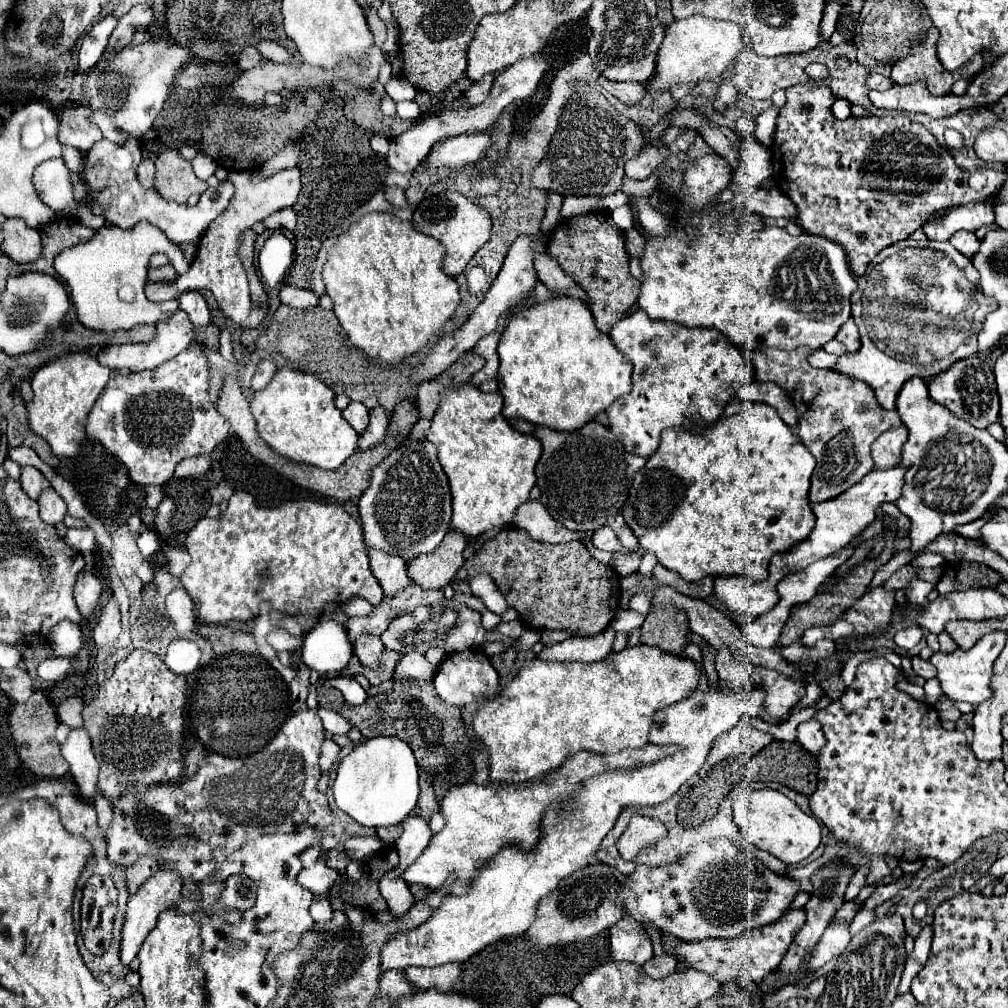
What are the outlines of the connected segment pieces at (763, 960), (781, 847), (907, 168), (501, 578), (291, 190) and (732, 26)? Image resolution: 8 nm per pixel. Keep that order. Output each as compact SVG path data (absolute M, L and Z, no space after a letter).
M791 910L791 914L783 914L781 920L777 920L777 924L767 924L765 928L753 928L753 932L743 932L739 938L723 940L723 948L721 948L721 938L709 938L709 940L701 940L701 942L685 942L685 940L675 938L673 952L681 960L687 960L695 970L705 972L719 982L737 980L741 976L747 976L749 980L759 982L777 964L781 964L789 944L793 942L795 934L799 932L799 928L803 924L805 924L805 912Z
M751 790L741 794L747 796L743 796L743 806L733 806L733 820L747 844L773 854L785 864L799 864L819 846L821 826L785 794L779 790Z
M807 80L807 82L801 82L801 84L797 84L797 86L787 88L785 92L787 92L787 102L785 102L785 106L781 108L781 114L779 114L779 118L777 118L777 130L775 130L775 134L773 134L773 146L771 146L771 152L773 152L773 160L771 160L771 162L773 162L773 174L771 174L771 178L775 180L777 188L779 188L783 194L787 194L787 196L793 200L793 204L797 206L797 224L799 224L805 232L809 232L809 234L825 236L825 238L829 238L829 240L841 244L841 246L845 248L847 262L849 262L851 270L853 270L857 276L863 276L863 274L865 274L867 264L869 264L883 248L887 248L887 246L891 246L891 244L895 244L895 242L899 242L899 240L909 238L917 228L921 228L925 222L929 222L937 212L947 210L947 208L951 208L951 206L969 204L969 202L991 202L991 200L997 198L999 190L1001 190L1003 184L1005 184L1005 178L1007 178L1005 172L997 172L997 170L991 170L991 168L983 168L983 170L981 170L983 176L985 176L983 188L979 188L979 190L971 188L971 186L969 186L969 176L971 176L971 172L961 170L961 168L955 164L951 152L949 152L945 146L941 146L941 144L937 142L937 138L935 138L923 124L919 124L919 122L915 122L915 120L911 120L911 118L907 118L907 116L903 116L903 114L887 114L887 116L873 116L873 114L871 114L871 116L861 116L861 118L835 120L835 116L833 116L833 112L831 112L831 106L833 106L833 102L835 102L835 96L833 96L833 92L831 92L829 86L817 84L817 82L813 82L813 80Z
M507 526L499 530L493 538L487 538L479 544L475 556L471 560L465 560L463 564L469 578L477 574L489 574L503 596L507 598L507 604L519 612L519 620L529 628L539 630L573 630L577 636L593 636L603 632L609 622L615 618L619 610L619 598L621 598L621 586L619 586L619 574L597 562L583 542L567 542L567 544L545 544L533 540L523 528Z
M289 168L279 174L273 174L271 178L255 178L251 180L251 172L231 172L229 178L235 184L235 196L231 198L229 206L209 224L205 236L199 240L197 248L197 258L193 260L191 268L177 276L173 282L167 284L155 284L149 282L145 286L147 298L153 302L163 302L177 298L179 294L187 290L209 290L213 292L221 312L235 322L241 328L247 328L247 318L251 312L251 298L249 298L249 286L247 286L247 274L243 264L239 262L239 246L241 246L241 236L245 230L249 230L255 222L263 222L267 216L271 216L277 210L289 208L297 202L299 190L301 190L301 172L299 168Z
M691 16L685 20L677 20L665 30L665 40L657 52L657 62L649 86L651 90L667 92L677 84L713 80L735 62L735 58L743 48L745 40L741 34L741 26L735 22L709 20L705 16Z

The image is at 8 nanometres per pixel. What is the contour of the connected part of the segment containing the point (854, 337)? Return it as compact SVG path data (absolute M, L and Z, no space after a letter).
M849 320L849 322L843 324L843 328L837 334L837 340L843 342L849 352L857 352L857 348L861 346L861 342L859 342L859 332L857 332L857 326L855 326L853 320Z

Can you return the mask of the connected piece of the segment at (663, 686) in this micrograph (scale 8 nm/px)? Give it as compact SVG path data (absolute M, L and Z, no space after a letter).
M647 644L627 646L621 652L611 652L607 658L591 664L543 662L539 658L525 662L521 672L499 692L499 696L483 704L473 718L473 730L485 742L491 756L489 776L493 780L521 782L535 778L535 774L555 770L557 758L567 758L579 750L615 754L625 748L643 748L649 744L647 734L653 714L691 696L701 674L703 668L691 658L681 658Z

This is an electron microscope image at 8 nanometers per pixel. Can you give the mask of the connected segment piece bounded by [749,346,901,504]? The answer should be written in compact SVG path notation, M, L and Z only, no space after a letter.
M805 346L789 352L781 348L759 348L749 352L749 358L755 366L755 380L775 382L791 396L797 408L799 422L795 434L817 458L809 490L809 500L815 504L833 500L861 482L861 478L873 470L871 444L885 430L901 426L901 418L897 410L883 410L867 384L845 380L831 370L811 368L807 362L807 354L811 352L813 350Z

